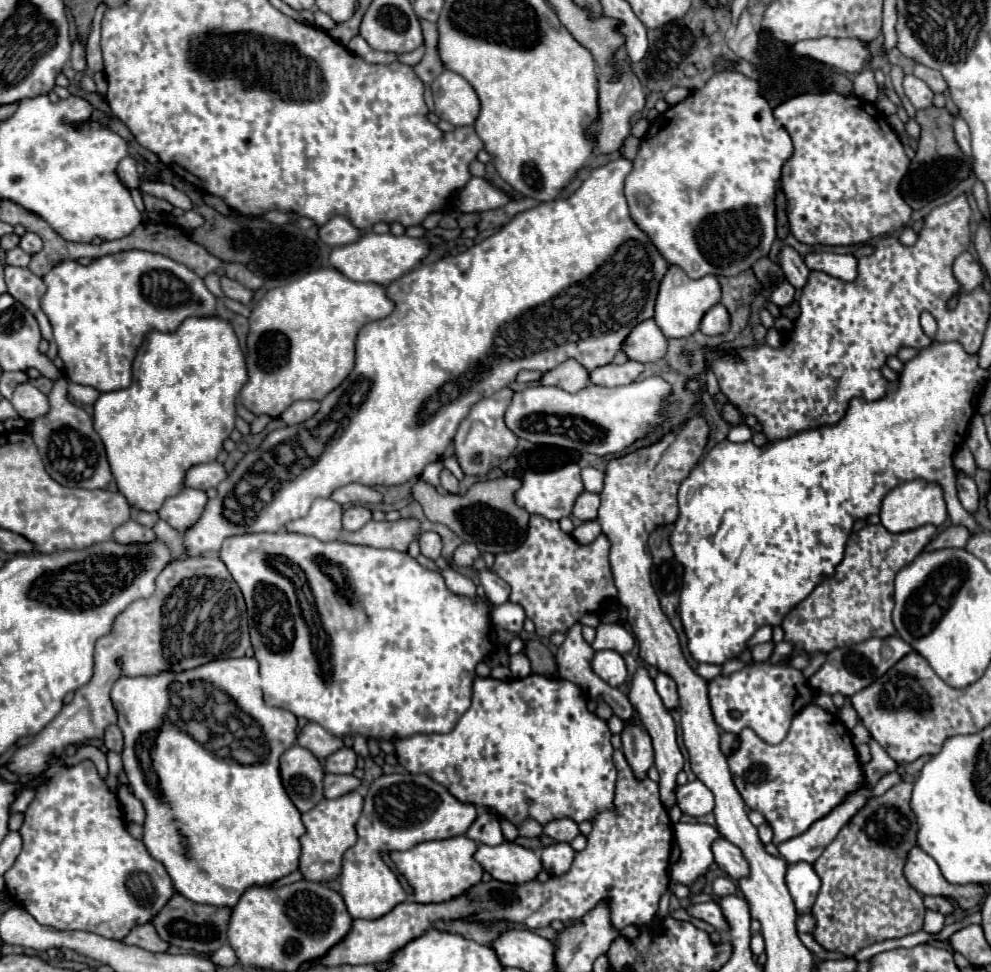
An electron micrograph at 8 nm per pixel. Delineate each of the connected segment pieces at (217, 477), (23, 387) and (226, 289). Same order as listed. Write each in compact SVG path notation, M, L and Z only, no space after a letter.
M207 462L207 464L191 466L187 470L185 486L197 488L197 490L209 490L209 488L217 488L217 484L223 482L225 478L227 478L227 472L225 472L223 464Z
M23 382L23 384L15 386L11 404L19 412L19 416L27 422L31 422L39 416L45 416L49 410L47 396L41 390L37 390L31 382Z
M221 276L219 280L221 280L221 290L223 290L223 294L225 294L227 298L239 300L239 302L243 302L243 304L249 304L249 302L253 300L253 292L247 290L247 288L243 288L239 282L235 282L235 280L227 278L227 276Z

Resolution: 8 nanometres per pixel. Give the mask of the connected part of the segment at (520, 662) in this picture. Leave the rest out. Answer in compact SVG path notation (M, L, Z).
M523 652L519 654L513 654L511 656L511 664L509 664L509 670L515 678L525 678L531 674L531 662L527 660L527 656Z

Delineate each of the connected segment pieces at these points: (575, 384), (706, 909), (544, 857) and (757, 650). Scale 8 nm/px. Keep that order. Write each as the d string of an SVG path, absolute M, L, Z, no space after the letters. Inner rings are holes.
M565 360L557 368L545 372L541 384L559 386L567 392L579 392L589 384L589 372L577 360Z
M703 902L703 904L693 904L685 908L687 914L691 918L699 918L703 922L709 922L711 926L715 926L717 930L727 930L727 922L725 916L721 912L721 908L715 902Z
M553 842L549 846L545 846L539 854L543 868L551 874L551 876L559 876L565 874L575 858L575 850L571 848L571 844L563 844L563 842Z
M765 642L765 644L753 646L753 650L751 650L753 660L755 660L755 662L765 662L765 660L769 660L769 656L773 654L773 648L775 648L773 642Z

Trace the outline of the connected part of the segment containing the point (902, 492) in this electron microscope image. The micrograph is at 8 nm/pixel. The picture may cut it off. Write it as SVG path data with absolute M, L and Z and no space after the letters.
M911 480L911 482L899 484L895 490L891 490L885 496L879 516L881 516L881 524L889 532L907 532L907 530L915 530L923 524L941 526L947 520L947 506L943 500L943 488L939 488L939 484L927 482L927 480Z

